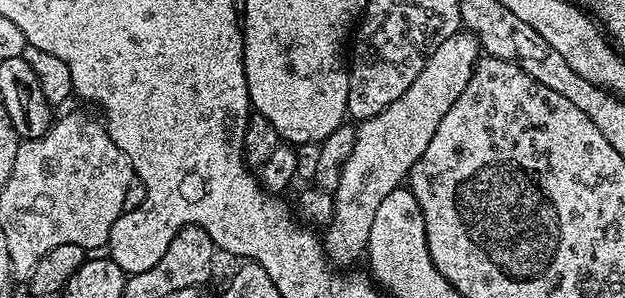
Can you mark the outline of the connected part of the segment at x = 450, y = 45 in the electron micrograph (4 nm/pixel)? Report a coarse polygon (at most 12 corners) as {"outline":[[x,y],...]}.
{"outline":[[478,39],[432,52],[408,92],[357,127],[332,191],[326,257],[366,254],[399,189],[464,92]]}

